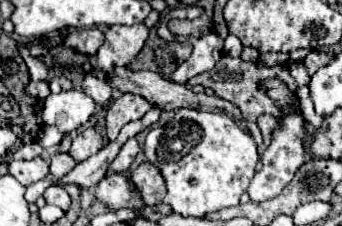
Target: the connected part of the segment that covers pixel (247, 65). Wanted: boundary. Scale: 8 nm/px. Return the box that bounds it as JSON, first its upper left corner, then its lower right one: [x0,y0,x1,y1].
[187,56,299,120]

